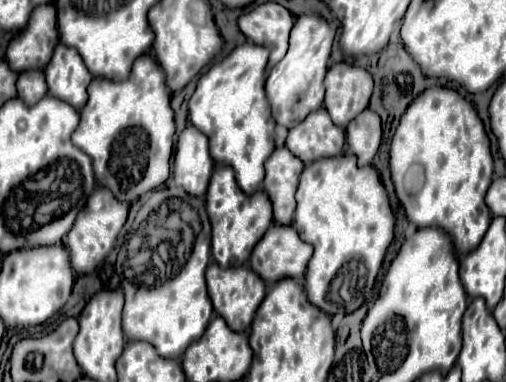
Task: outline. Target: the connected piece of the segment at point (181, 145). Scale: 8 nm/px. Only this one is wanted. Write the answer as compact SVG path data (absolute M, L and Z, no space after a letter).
M192 123L178 135L174 153L174 181L190 195L202 197L206 193L210 175L214 171L214 159L210 159L206 135L202 135Z

